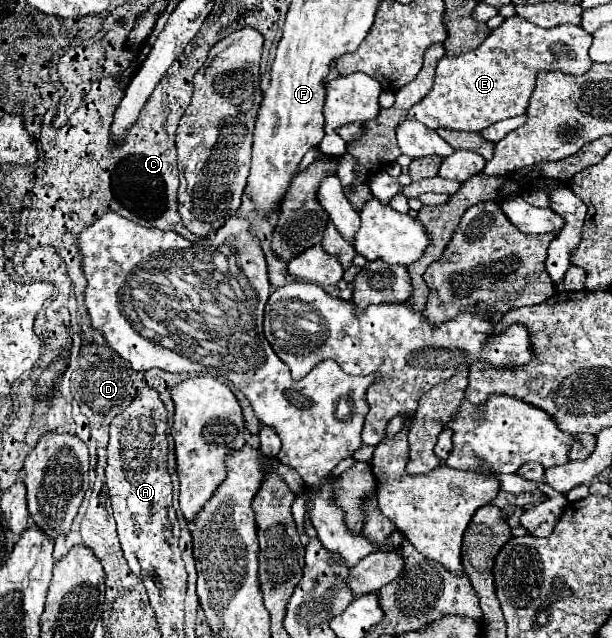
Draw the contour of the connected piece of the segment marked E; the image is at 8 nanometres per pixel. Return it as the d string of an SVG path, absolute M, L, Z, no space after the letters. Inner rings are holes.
M511 16L499 28L495 28L477 50L469 50L457 56L443 56L437 64L437 74L431 92L409 110L407 120L417 120L433 130L437 126L453 130L483 130L499 120L519 116L527 110L539 72L559 70L567 74L585 74L589 70L591 68L589 46L591 36L581 26L559 24L553 28L539 28L533 26L531 22L525 22L519 16Z

